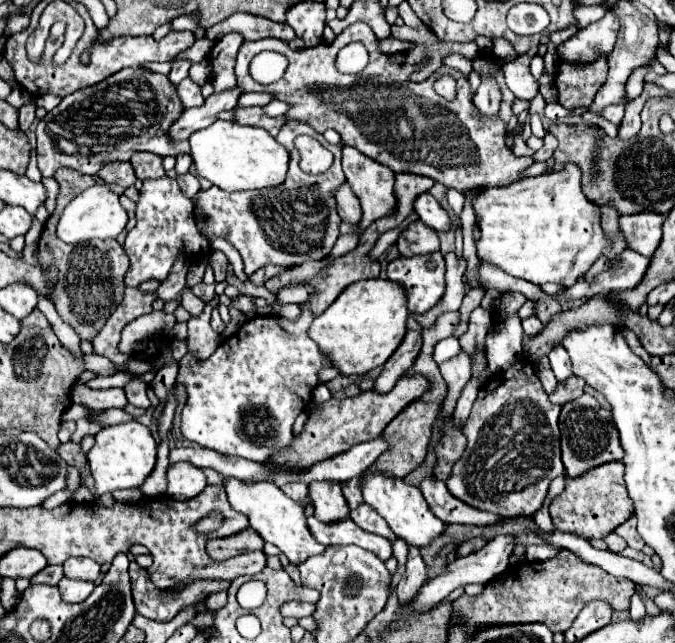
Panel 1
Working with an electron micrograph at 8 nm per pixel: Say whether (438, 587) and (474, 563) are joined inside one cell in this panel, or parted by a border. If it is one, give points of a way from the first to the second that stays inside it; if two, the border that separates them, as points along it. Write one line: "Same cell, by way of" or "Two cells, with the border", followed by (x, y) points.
Same cell, by way of (457, 573)

